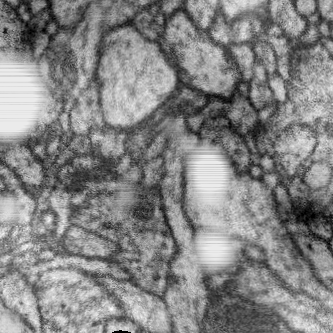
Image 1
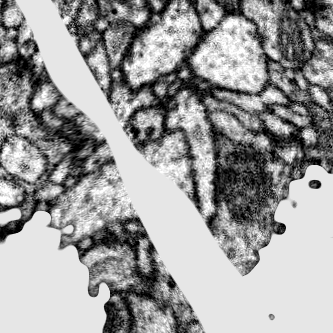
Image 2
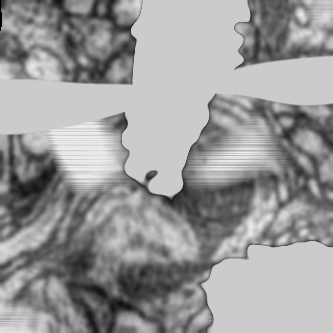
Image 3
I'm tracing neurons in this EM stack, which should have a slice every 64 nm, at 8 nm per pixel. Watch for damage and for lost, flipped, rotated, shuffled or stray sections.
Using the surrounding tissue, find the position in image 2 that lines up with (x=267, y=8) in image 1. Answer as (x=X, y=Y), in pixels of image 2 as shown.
(x=81, y=3)

